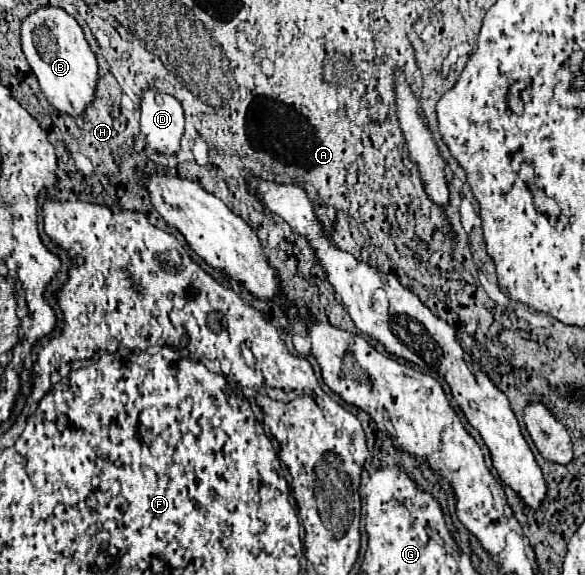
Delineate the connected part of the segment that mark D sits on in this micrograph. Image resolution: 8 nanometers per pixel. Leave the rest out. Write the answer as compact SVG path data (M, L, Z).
M155 88L141 92L141 132L151 150L175 154L179 150L183 126L183 108L175 96Z

